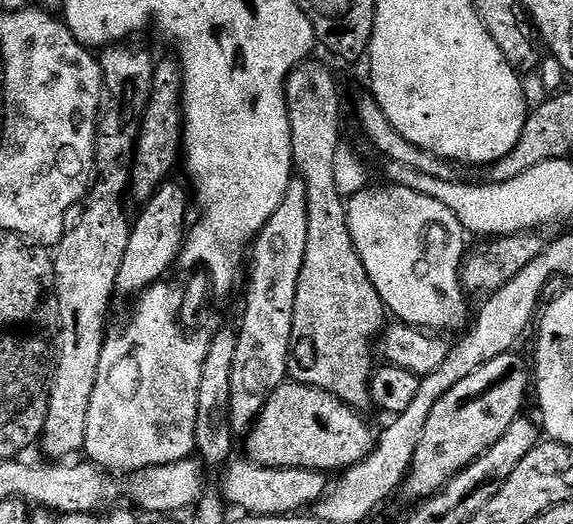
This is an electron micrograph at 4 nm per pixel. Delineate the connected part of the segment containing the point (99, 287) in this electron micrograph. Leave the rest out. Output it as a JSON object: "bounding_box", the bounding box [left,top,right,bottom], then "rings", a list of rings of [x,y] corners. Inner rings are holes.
{"bounding_box":[39,43,155,463],"rings":[[[118,43],[104,50],[105,54],[100,54],[99,60],[101,70],[105,76],[105,92],[107,94],[107,104],[104,106],[103,112],[97,122],[97,164],[95,166],[95,176],[92,186],[83,202],[85,210],[81,213],[81,218],[77,221],[77,226],[70,228],[65,236],[57,242],[55,252],[53,253],[53,270],[55,271],[55,279],[57,280],[57,296],[55,304],[57,307],[57,315],[59,318],[59,332],[55,342],[55,368],[53,369],[53,386],[51,387],[51,399],[49,400],[49,410],[47,411],[47,419],[45,420],[45,430],[41,432],[39,449],[46,453],[48,460],[53,463],[61,463],[72,453],[80,454],[85,447],[87,439],[87,410],[91,407],[91,391],[95,391],[95,379],[99,375],[99,359],[103,355],[103,347],[105,346],[105,338],[107,336],[107,328],[105,324],[109,321],[109,304],[115,301],[117,291],[117,272],[123,263],[123,251],[127,251],[127,239],[131,228],[131,217],[125,214],[125,201],[127,202],[127,190],[129,188],[129,166],[133,160],[133,152],[137,146],[137,136],[141,130],[141,120],[145,115],[145,108],[149,102],[151,95],[151,83],[153,82],[153,71],[155,68],[155,57],[152,57],[145,49],[132,49],[129,43]]]}

